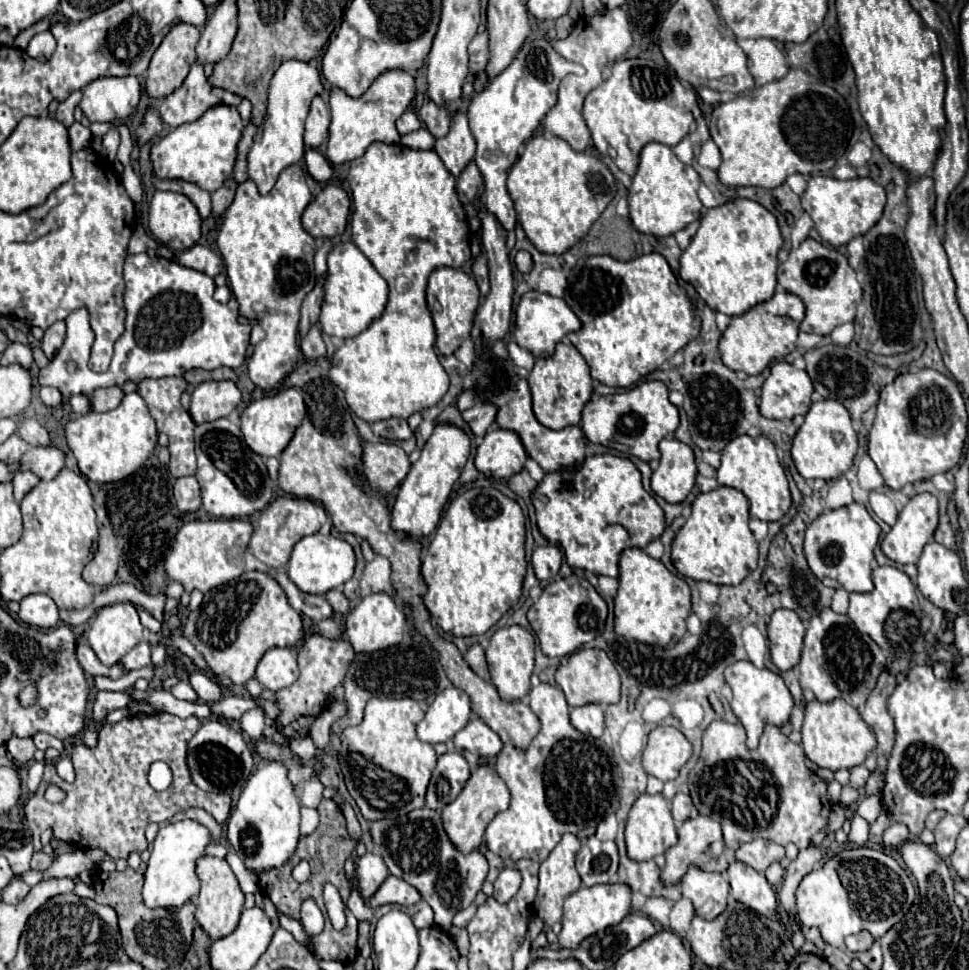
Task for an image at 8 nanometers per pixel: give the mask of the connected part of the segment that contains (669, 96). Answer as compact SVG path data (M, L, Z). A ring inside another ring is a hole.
M619 60L613 64L613 74L587 94L583 118L591 130L595 148L603 156L609 156L621 172L635 176L639 152L645 144L661 142L675 146L689 134L693 124L691 106L695 102L695 90L685 88L673 68L659 66L653 60Z

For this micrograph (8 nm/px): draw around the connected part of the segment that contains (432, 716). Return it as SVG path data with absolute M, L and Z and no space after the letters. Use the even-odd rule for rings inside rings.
M449 686L437 694L425 718L417 724L417 738L429 744L447 742L469 722L469 716L471 700L463 690Z

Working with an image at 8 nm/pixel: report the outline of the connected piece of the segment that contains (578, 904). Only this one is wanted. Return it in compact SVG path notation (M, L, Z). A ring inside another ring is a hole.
M597 884L597 886L581 886L577 892L565 898L563 912L563 930L559 934L559 944L563 948L575 948L579 942L607 926L619 924L631 910L631 888L627 884Z

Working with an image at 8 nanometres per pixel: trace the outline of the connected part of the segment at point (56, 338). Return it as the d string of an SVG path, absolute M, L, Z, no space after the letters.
M59 320L51 328L45 330L45 338L43 338L43 352L45 352L45 356L53 358L55 352L63 346L63 340L65 340L65 322Z

